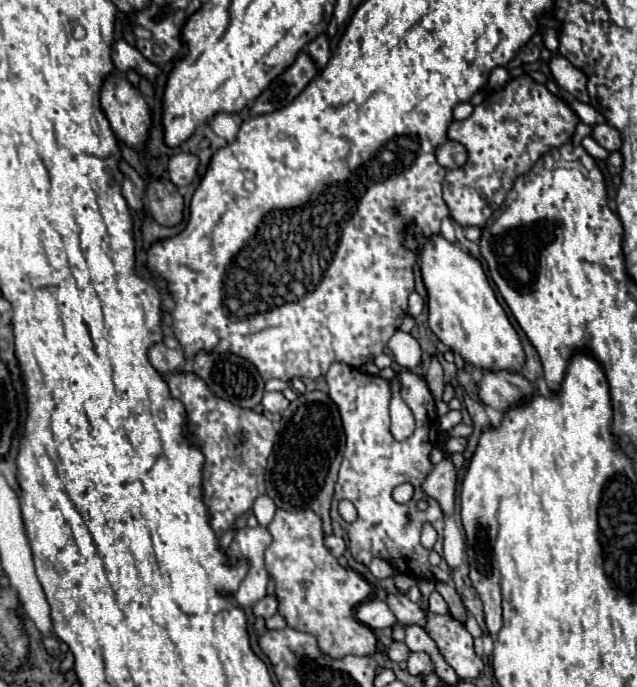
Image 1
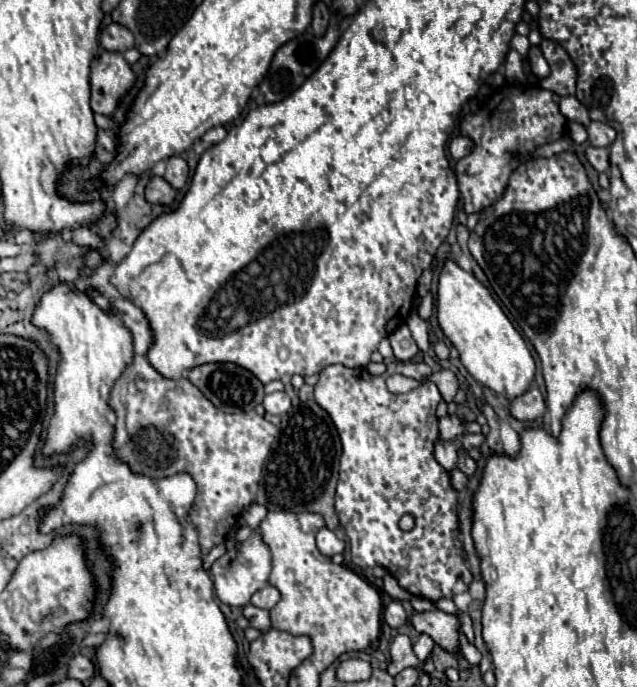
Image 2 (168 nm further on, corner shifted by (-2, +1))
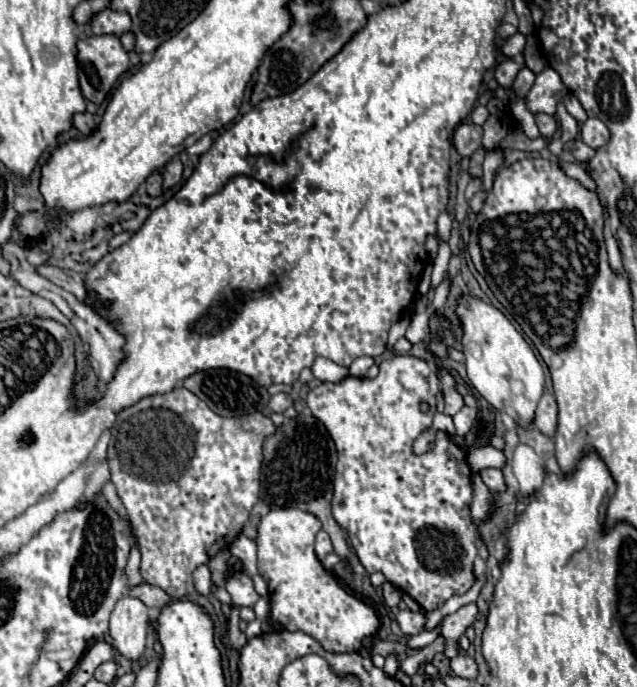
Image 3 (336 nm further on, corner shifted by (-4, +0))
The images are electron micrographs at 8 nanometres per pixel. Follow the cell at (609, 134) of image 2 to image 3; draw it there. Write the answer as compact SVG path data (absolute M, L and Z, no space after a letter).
M588 117L584 123L580 123L580 137L586 145L590 145L592 149L598 149L598 147L608 143L610 131L600 119Z

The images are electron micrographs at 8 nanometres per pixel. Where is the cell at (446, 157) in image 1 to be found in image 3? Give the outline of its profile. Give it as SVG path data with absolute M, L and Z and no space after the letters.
M462 123L454 131L454 147L462 157L470 157L482 143L482 127L474 123Z

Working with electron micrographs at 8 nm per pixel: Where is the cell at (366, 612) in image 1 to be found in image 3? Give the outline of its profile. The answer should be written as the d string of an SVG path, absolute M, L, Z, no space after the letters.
M404 609L396 615L396 621L402 629L402 633L406 635L418 635L424 631L424 625L426 625L426 613L424 611L410 611L410 609Z

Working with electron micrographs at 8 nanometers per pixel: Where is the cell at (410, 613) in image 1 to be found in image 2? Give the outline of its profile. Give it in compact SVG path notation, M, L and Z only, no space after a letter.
M426 610L426 612L414 612L410 616L412 626L428 634L440 648L452 652L458 648L458 618L452 614L446 614L442 610Z

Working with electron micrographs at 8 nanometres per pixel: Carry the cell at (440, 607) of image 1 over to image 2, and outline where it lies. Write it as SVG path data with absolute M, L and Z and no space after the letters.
M460 638L460 650L462 650L462 656L472 664L472 666L478 666L480 664L480 652L474 644L470 644L466 638Z

